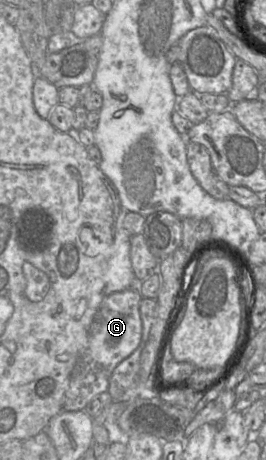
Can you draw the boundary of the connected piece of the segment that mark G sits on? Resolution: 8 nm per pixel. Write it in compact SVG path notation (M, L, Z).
M136 282L133 287L111 293L103 299L91 324L87 345L71 371L63 410L83 410L94 397L108 391L109 380L116 366L129 357L141 343L142 321L139 304L142 298Z

